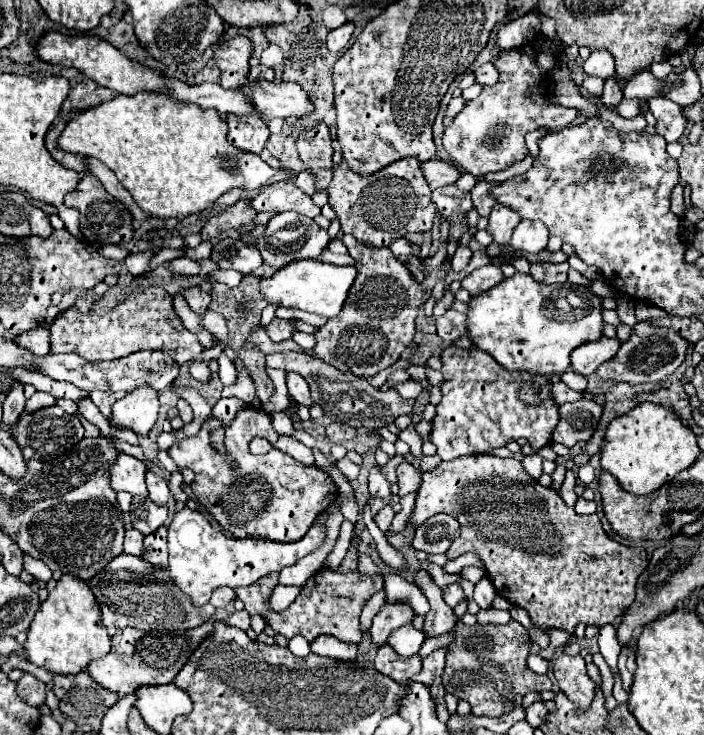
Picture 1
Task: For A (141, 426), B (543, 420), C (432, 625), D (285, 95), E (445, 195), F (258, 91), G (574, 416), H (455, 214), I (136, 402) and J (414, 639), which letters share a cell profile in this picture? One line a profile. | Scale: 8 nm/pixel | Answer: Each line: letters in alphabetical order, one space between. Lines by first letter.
A I
B
C
D F
E H
G
J

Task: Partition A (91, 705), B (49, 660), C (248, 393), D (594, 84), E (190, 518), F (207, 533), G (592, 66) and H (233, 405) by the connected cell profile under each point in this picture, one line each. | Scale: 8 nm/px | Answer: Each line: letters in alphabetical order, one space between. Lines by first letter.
A
B
C
D
E F
G
H

